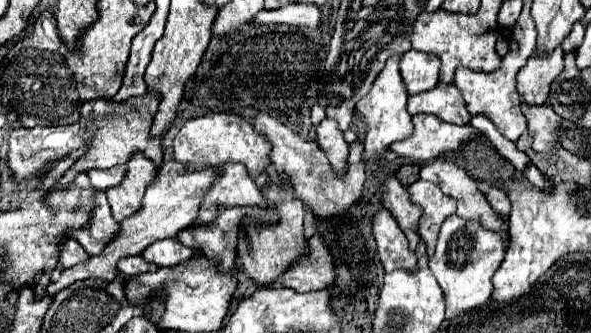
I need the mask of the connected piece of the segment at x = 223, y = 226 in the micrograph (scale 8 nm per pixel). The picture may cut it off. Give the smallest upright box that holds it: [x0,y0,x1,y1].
[179,208,269,274]

